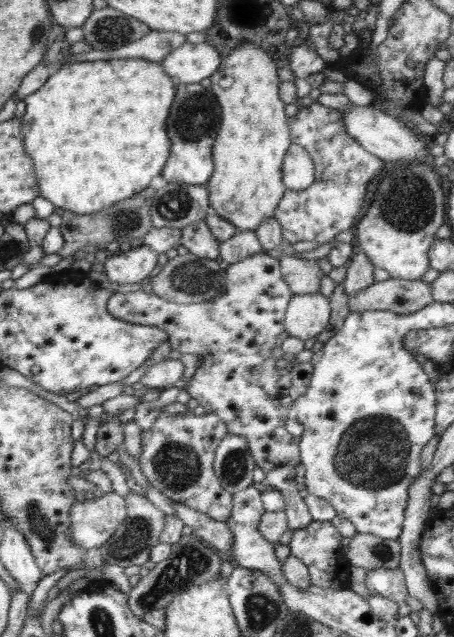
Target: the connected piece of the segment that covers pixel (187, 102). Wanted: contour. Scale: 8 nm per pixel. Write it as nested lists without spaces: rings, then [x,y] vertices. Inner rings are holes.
[[[176,83],[174,104],[166,121],[166,131],[170,137],[170,158],[162,171],[162,178],[168,183],[181,182],[185,185],[207,185],[214,174],[212,150],[218,131],[221,129],[221,110],[210,88],[198,85]]]

